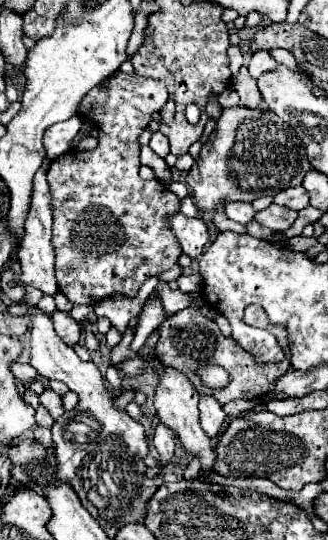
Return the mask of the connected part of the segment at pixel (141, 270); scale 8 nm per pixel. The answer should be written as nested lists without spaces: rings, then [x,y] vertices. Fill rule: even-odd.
[[[117,71],[115,75],[109,77],[109,81],[105,85],[97,85],[95,89],[91,89],[91,93],[87,93],[81,103],[79,103],[79,109],[77,109],[77,115],[81,111],[81,119],[85,121],[91,121],[91,123],[97,123],[97,129],[99,129],[99,145],[93,149],[93,151],[69,151],[61,157],[57,157],[55,161],[51,161],[49,165],[49,171],[47,171],[47,183],[49,183],[49,189],[51,189],[51,209],[53,209],[53,249],[55,249],[55,273],[57,273],[57,283],[59,283],[59,291],[71,301],[71,303],[77,303],[77,305],[93,305],[89,303],[95,301],[103,301],[103,299],[109,299],[109,297],[115,297],[115,295],[125,295],[125,297],[135,297],[139,287],[143,285],[143,281],[147,277],[153,277],[153,275],[161,275],[165,273],[167,269],[171,269],[175,265],[175,261],[179,259],[181,255],[181,245],[177,241],[177,237],[173,235],[171,227],[169,227],[169,217],[179,213],[179,207],[181,207],[181,201],[177,199],[175,193],[171,193],[161,181],[145,181],[139,177],[139,135],[143,133],[143,129],[147,129],[147,125],[151,123],[151,115],[153,113],[159,113],[161,107],[167,103],[167,87],[163,81],[159,79],[151,79],[151,77],[139,77],[139,75],[125,75],[123,71]]]

